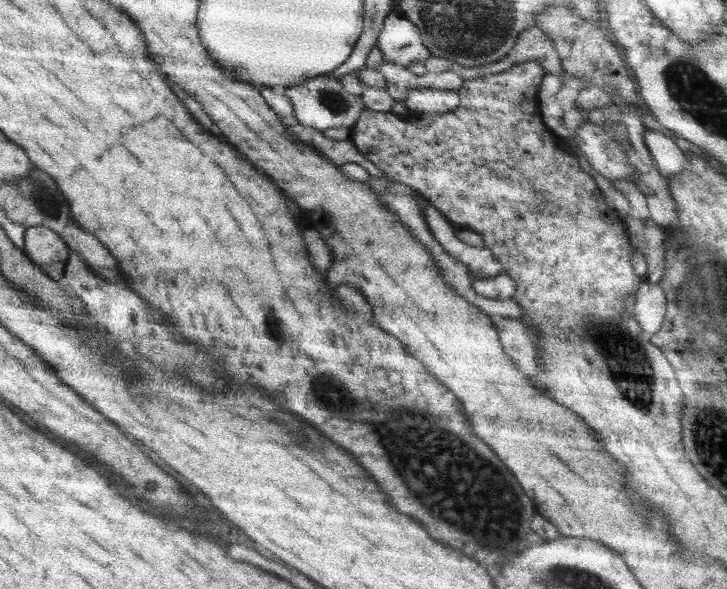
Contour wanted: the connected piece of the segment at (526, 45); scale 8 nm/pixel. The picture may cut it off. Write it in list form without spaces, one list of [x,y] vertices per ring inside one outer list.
[[[537,27],[528,28],[518,33],[518,39],[516,39],[514,47],[510,49],[510,53],[506,54],[506,56],[504,56],[504,58],[498,62],[492,62],[482,66],[476,66],[474,68],[466,68],[466,66],[462,66],[456,62],[450,62],[450,60],[447,60],[446,58],[437,58],[436,56],[431,56],[424,63],[426,71],[433,73],[454,71],[457,75],[462,77],[462,80],[470,80],[471,78],[476,79],[476,77],[484,77],[484,75],[498,74],[507,71],[508,69],[514,67],[514,65],[519,65],[520,63],[526,63],[528,61],[540,63],[548,75],[554,74],[554,76],[560,76],[560,74],[562,74],[562,78],[570,78],[568,73],[564,74],[564,69],[562,69],[561,65],[561,59],[559,58],[557,48],[554,46],[553,41],[550,40],[550,38],[548,38]]]

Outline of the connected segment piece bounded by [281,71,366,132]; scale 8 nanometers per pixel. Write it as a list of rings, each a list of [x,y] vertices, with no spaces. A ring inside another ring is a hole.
[[[332,71],[321,73],[305,80],[304,84],[287,87],[281,91],[290,98],[298,122],[322,132],[333,127],[352,128],[360,113],[366,109],[362,96],[352,96],[350,92],[346,92],[340,79],[332,78]]]

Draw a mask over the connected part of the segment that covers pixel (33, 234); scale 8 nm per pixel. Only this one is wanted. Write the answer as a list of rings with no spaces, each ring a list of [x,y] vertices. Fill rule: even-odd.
[[[45,226],[27,228],[23,250],[41,268],[41,272],[50,278],[62,278],[70,251],[52,229]]]

